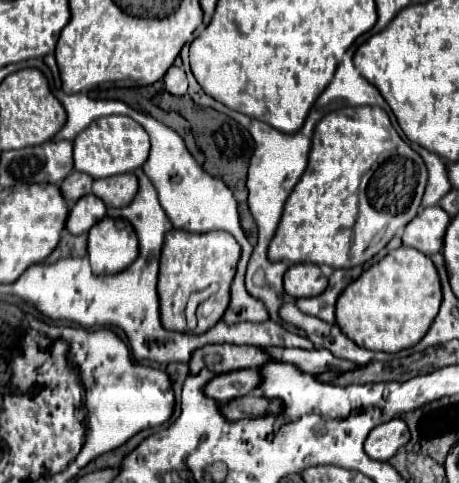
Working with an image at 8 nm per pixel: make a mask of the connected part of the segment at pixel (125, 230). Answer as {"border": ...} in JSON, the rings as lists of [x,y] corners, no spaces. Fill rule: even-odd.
{"border":[[[105,216],[89,230],[87,256],[97,276],[119,274],[139,256],[139,240],[127,220]]]}

